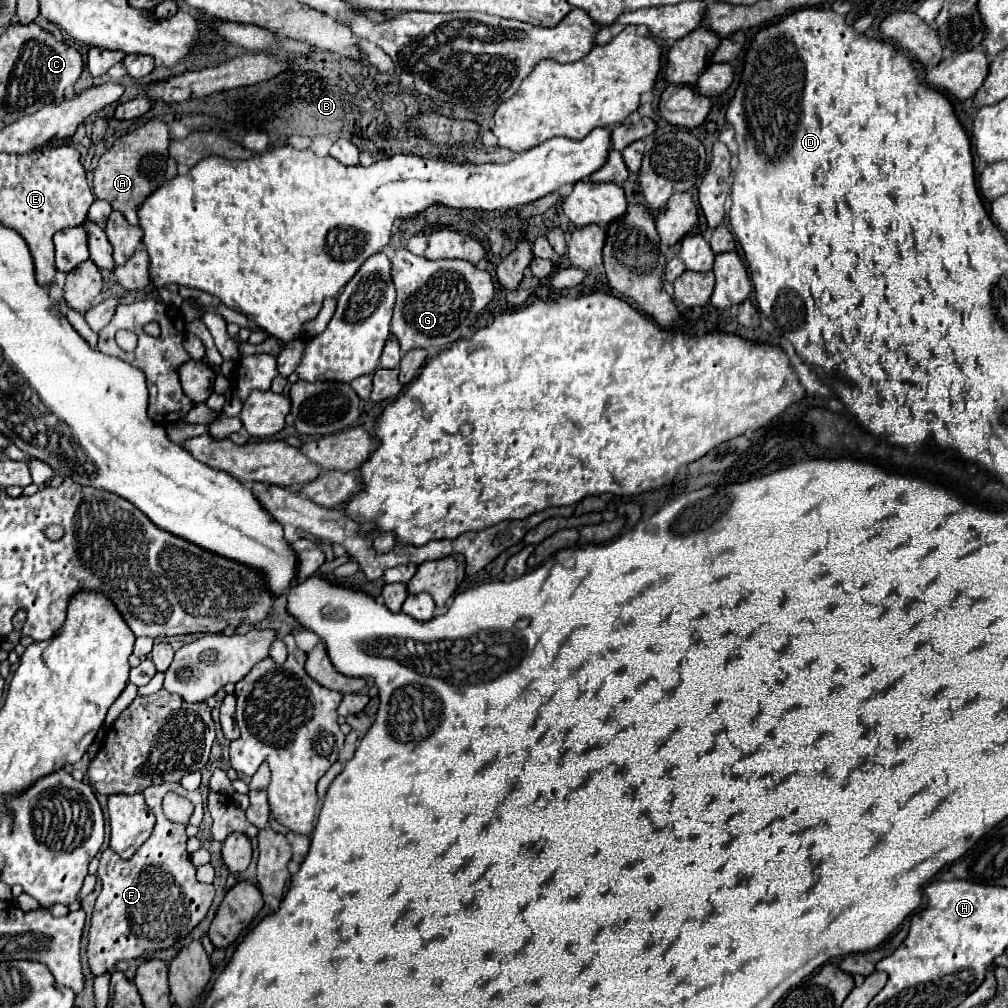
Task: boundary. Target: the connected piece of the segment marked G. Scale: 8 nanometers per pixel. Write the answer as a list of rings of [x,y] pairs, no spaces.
[[[398,248],[390,258],[390,262],[392,262],[390,274],[396,288],[396,304],[390,322],[390,334],[398,338],[402,354],[414,348],[430,348],[430,346],[444,348],[456,342],[462,330],[476,320],[476,316],[486,308],[486,304],[494,296],[492,276],[486,270],[478,270],[474,264],[466,260],[426,260],[424,256],[414,256],[406,248]]]

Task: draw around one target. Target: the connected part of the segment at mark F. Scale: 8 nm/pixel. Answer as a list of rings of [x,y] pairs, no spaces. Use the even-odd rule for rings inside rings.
[[[180,782],[148,786],[142,794],[146,804],[156,816],[152,836],[138,848],[130,860],[122,860],[116,852],[106,848],[100,856],[98,876],[102,880],[102,892],[88,928],[88,964],[94,976],[106,974],[116,962],[140,958],[142,954],[166,950],[178,940],[186,938],[208,914],[214,900],[214,886],[200,884],[196,880],[196,866],[186,852],[186,824],[170,822],[162,812],[162,798],[168,792],[176,792],[194,804],[190,824],[202,820],[202,796],[198,790],[188,792]]]

